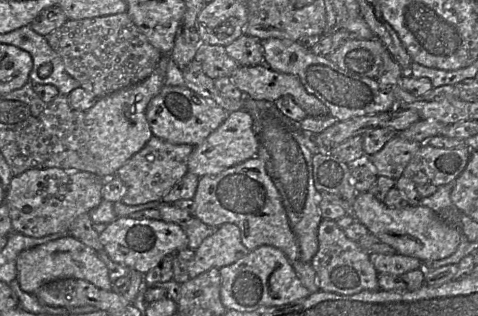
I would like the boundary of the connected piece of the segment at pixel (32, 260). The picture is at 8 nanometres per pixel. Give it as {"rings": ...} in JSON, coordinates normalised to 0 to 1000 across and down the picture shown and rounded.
{"rings":[[[151,747],[123,753],[42,797],[36,810],[33,848],[42,908],[54,927],[71,930],[98,892],[142,880],[180,886],[222,921],[236,911],[228,854],[203,794]]]}

